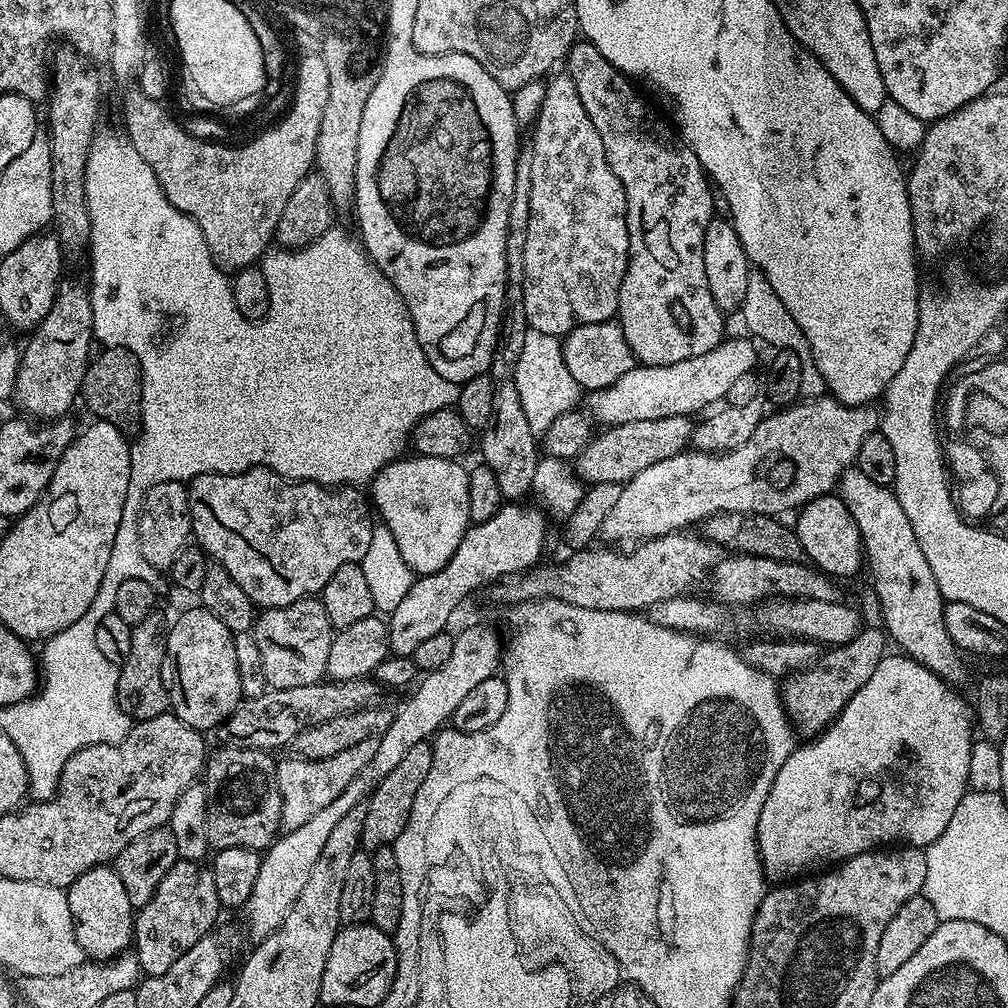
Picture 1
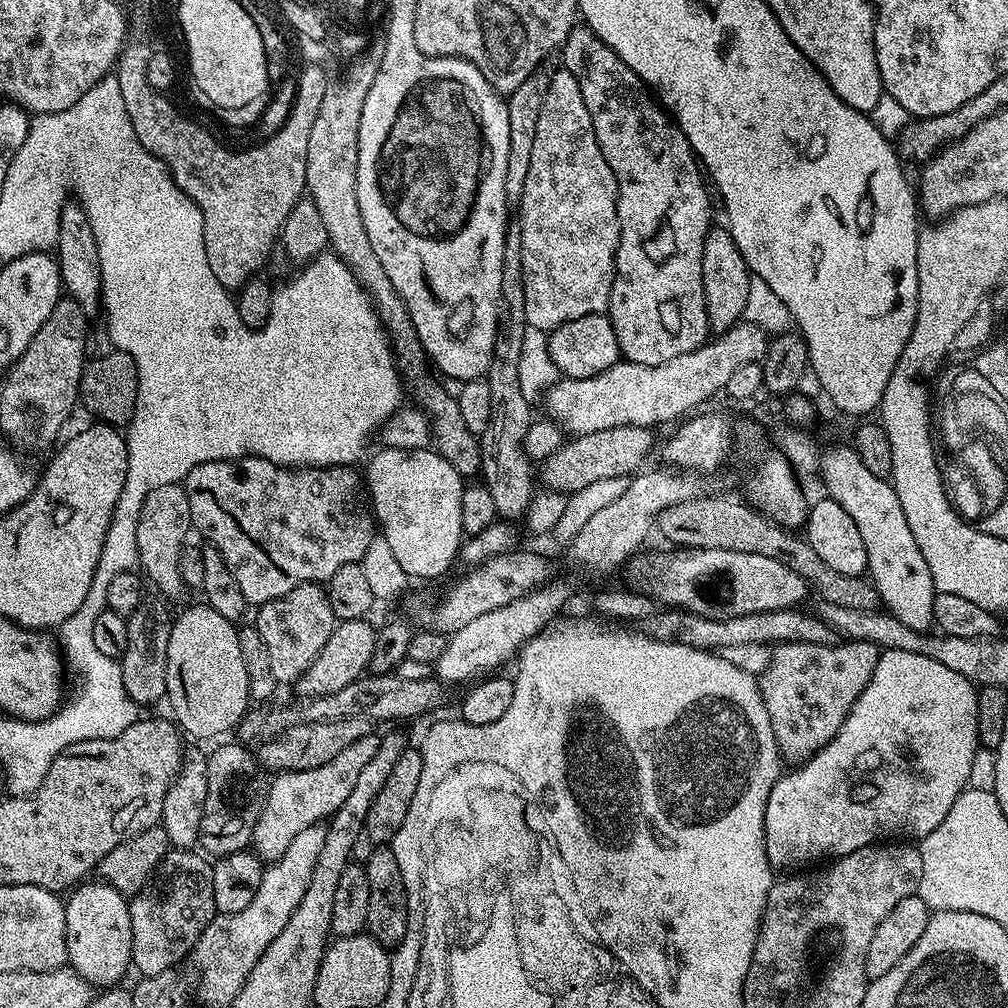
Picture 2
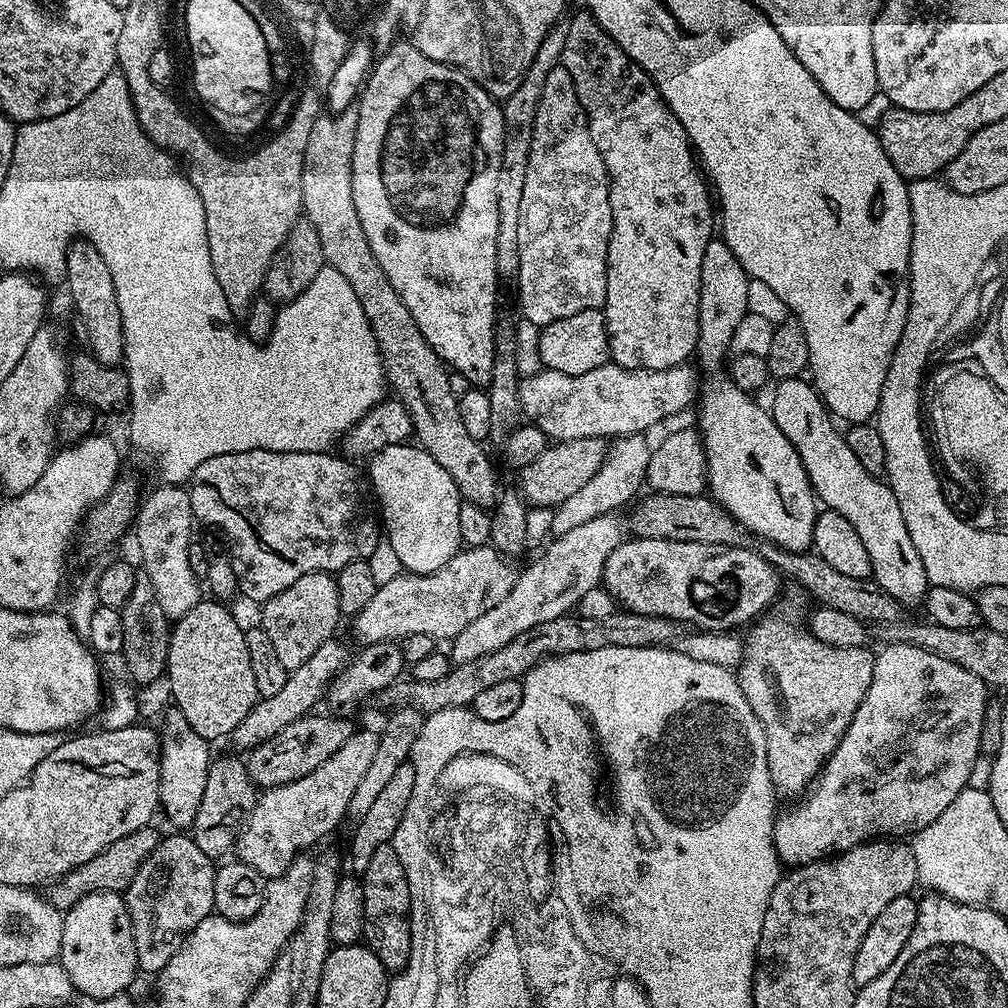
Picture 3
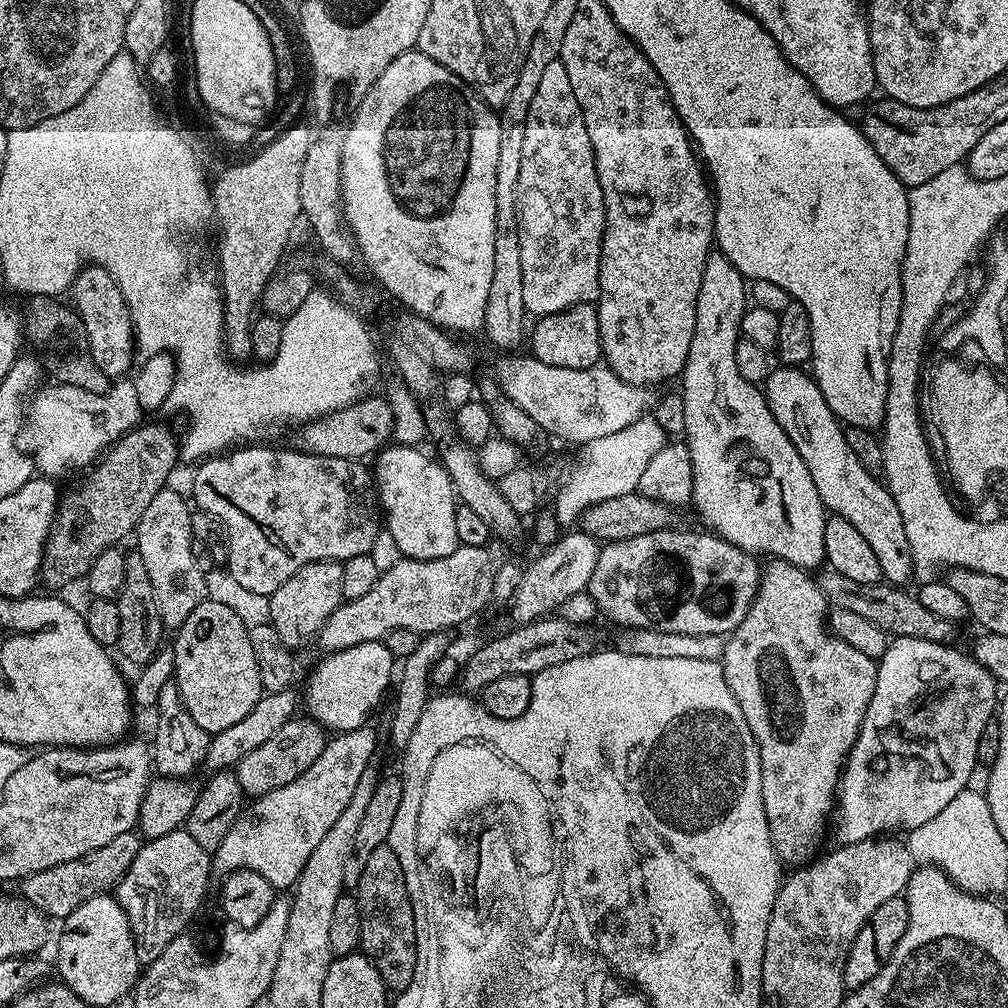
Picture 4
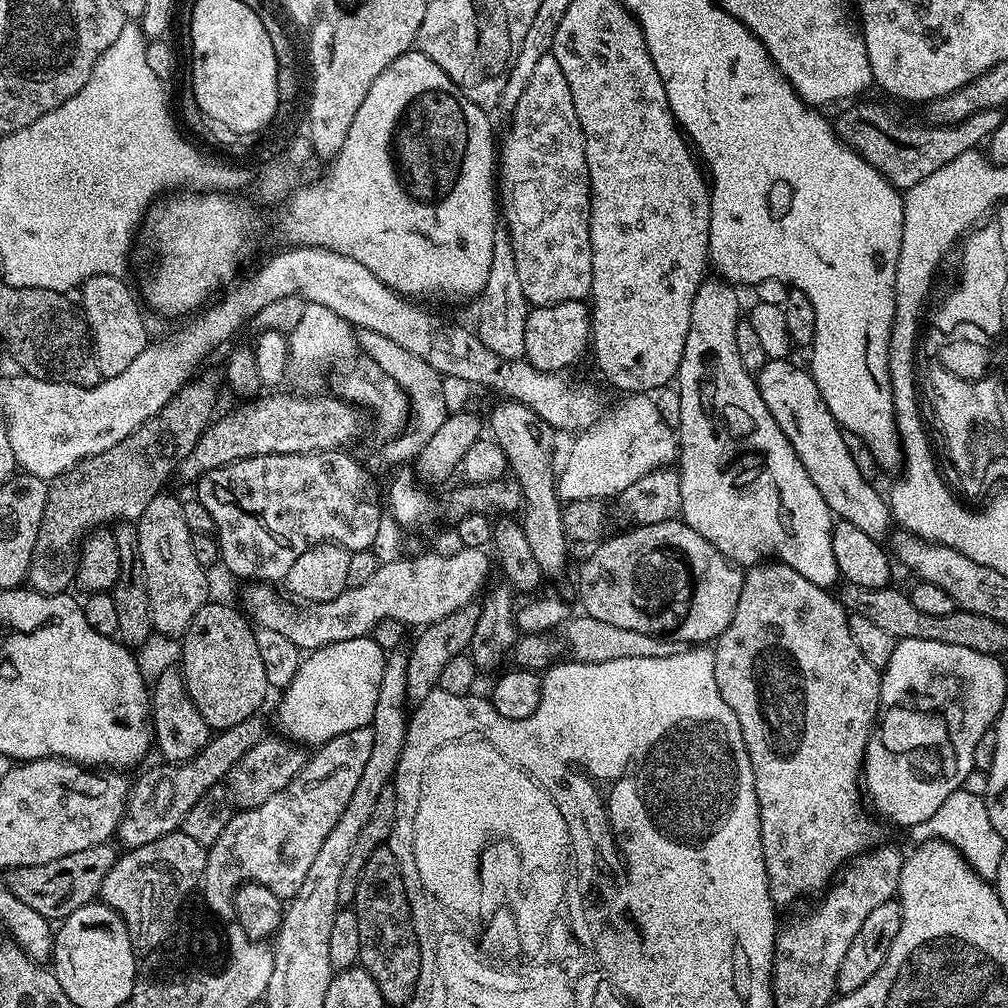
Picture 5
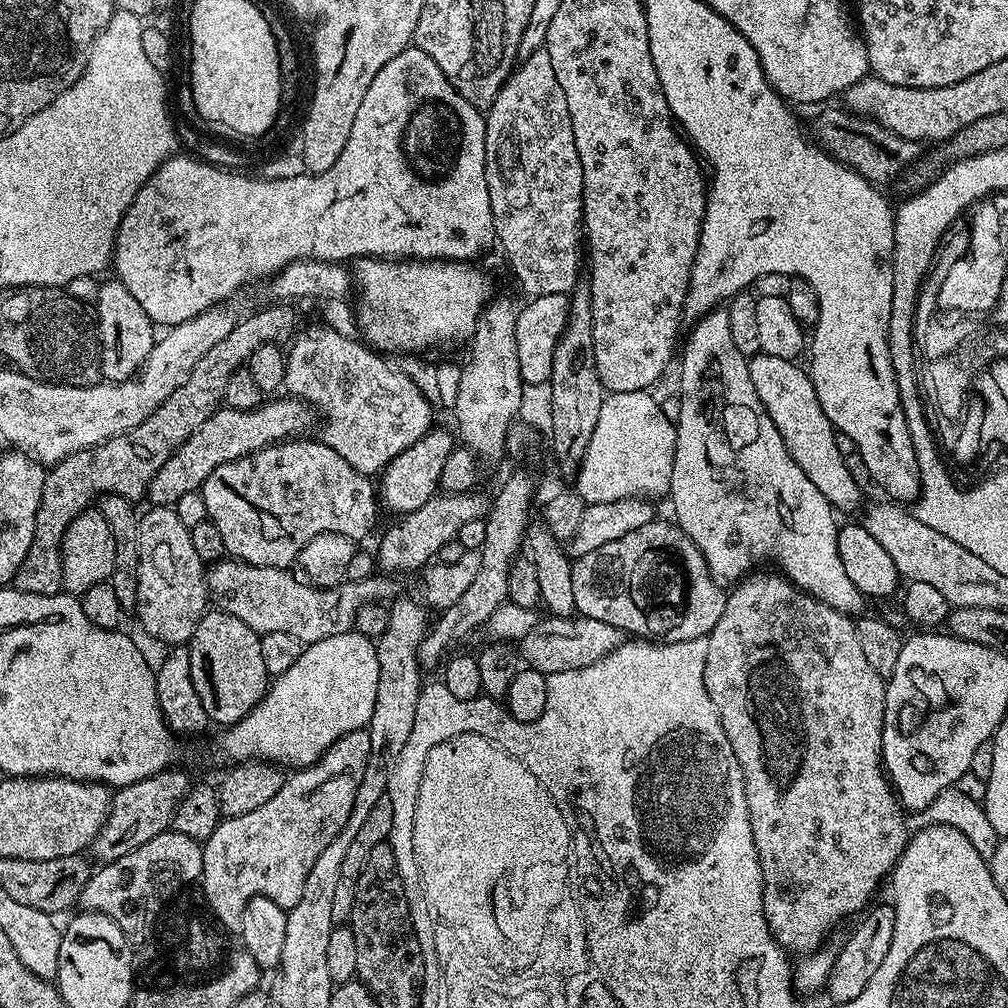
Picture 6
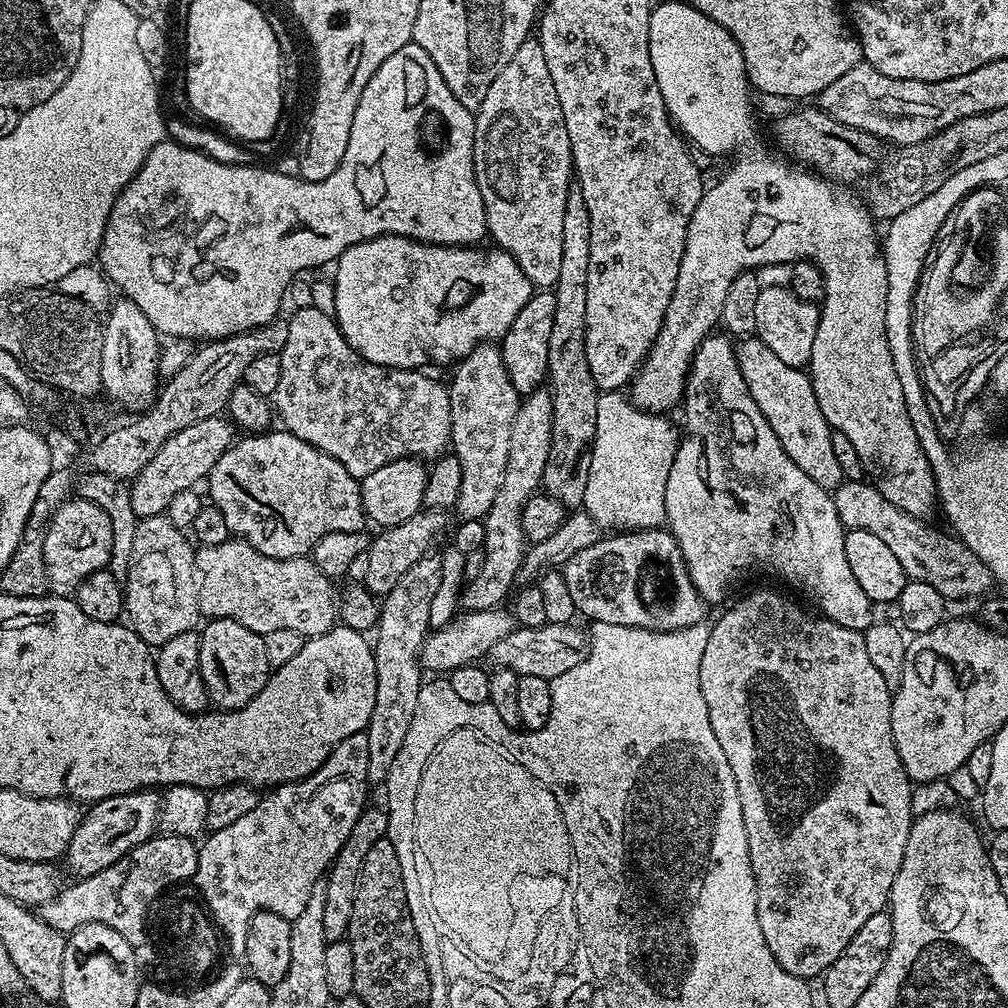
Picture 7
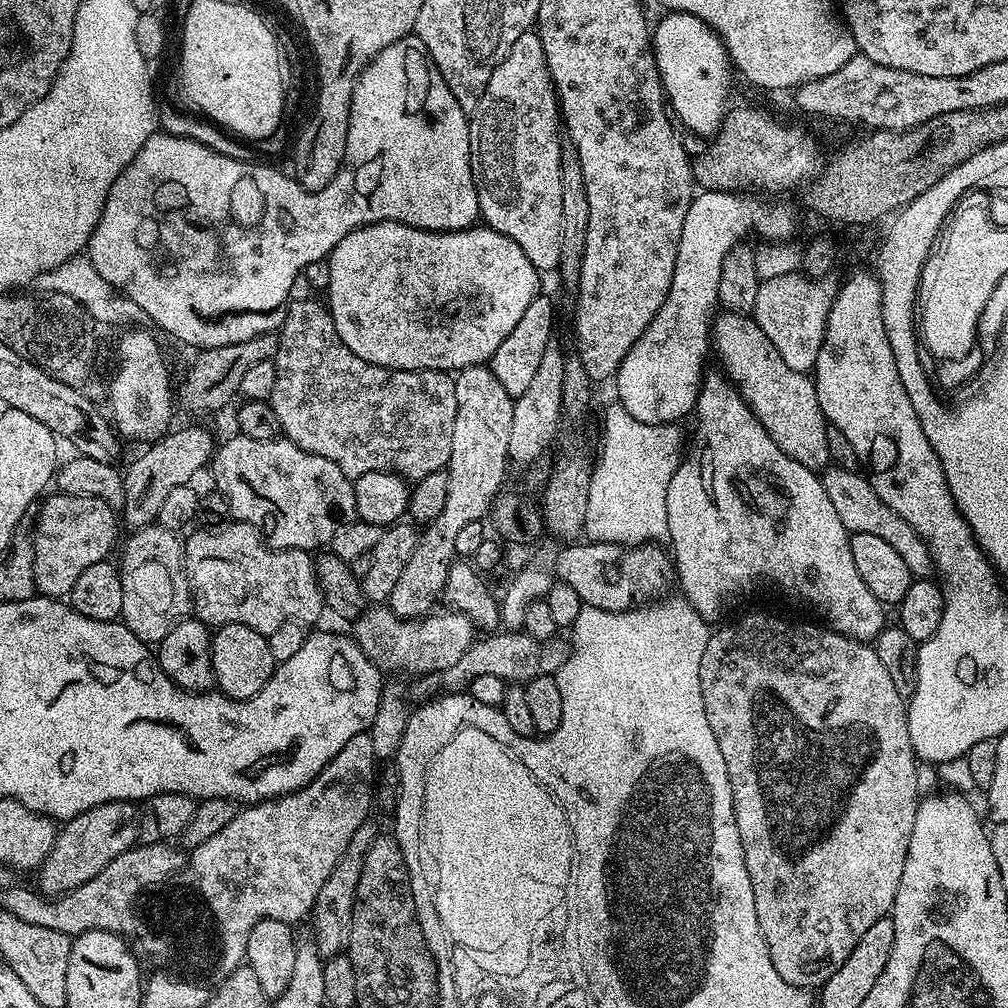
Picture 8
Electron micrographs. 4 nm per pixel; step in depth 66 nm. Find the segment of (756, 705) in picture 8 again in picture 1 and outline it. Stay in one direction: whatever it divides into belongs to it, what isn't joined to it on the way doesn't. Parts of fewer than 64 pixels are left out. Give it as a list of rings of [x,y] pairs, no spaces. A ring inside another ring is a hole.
[[[861,627],[860,632],[852,641],[840,647],[829,647],[823,653],[822,665],[806,668],[802,672],[793,672],[783,681],[782,699],[784,710],[795,731],[804,738],[815,738],[828,725],[834,723],[840,716],[840,711],[866,686],[870,674],[878,667],[878,662],[886,654],[886,633],[883,627]],[[785,683],[785,684],[784,684]]]

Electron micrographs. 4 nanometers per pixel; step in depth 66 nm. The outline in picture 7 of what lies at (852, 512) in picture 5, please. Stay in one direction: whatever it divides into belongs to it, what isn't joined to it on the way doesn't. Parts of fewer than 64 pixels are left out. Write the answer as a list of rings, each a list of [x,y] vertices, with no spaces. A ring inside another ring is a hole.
[[[758,338],[741,339],[735,345],[735,350],[738,370],[742,370],[742,378],[746,378],[746,390],[750,390],[750,398],[758,402],[758,410],[762,410],[766,422],[770,422],[770,430],[778,434],[782,450],[786,450],[802,474],[814,478],[818,486],[836,489],[844,476],[842,467],[838,466],[838,461],[834,458],[831,442],[833,429],[826,422],[826,414],[822,414],[822,406],[818,406],[811,375],[794,366],[786,366],[786,362],[781,362],[770,351],[770,346]]]

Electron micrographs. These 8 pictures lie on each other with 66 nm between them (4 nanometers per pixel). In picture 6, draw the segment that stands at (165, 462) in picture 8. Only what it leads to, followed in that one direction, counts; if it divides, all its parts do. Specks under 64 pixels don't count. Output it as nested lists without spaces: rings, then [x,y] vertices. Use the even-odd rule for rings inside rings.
[[[293,396],[269,399],[252,411],[234,410],[227,406],[217,409],[186,442],[154,474],[146,493],[146,500],[152,506],[175,506],[182,494],[199,492],[203,489],[206,478],[214,474],[218,466],[252,452],[262,450],[271,444],[283,444],[286,440],[300,438],[314,420],[313,409]]]

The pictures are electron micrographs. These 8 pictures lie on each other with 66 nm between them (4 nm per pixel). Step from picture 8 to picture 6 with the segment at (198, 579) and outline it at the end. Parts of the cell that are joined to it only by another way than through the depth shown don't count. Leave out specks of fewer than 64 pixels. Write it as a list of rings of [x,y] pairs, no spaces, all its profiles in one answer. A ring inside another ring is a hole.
[[[225,558],[207,569],[206,579],[211,599],[219,611],[234,614],[234,618],[261,634],[294,634],[305,646],[322,642],[322,638],[334,638],[334,634],[353,631],[356,615],[364,604],[384,602],[393,595],[392,584],[388,581],[391,579],[384,574],[345,582],[337,588],[317,588],[293,572],[288,568],[250,566],[241,560]]]

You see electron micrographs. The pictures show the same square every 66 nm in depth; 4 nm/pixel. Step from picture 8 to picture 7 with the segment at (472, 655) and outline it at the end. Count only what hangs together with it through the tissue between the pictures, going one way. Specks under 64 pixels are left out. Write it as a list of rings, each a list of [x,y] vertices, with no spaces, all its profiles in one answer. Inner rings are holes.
[[[543,624],[537,628],[516,626],[508,637],[502,638],[492,648],[490,660],[496,663],[497,669],[509,668],[517,676],[533,676],[546,678],[549,682],[558,678],[558,674],[566,674],[566,670],[574,670],[578,662],[588,657],[590,636],[587,631],[571,624]]]

